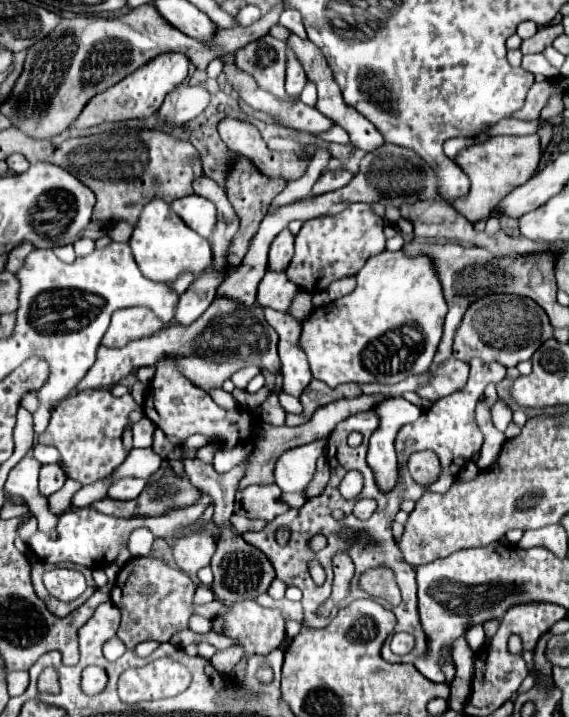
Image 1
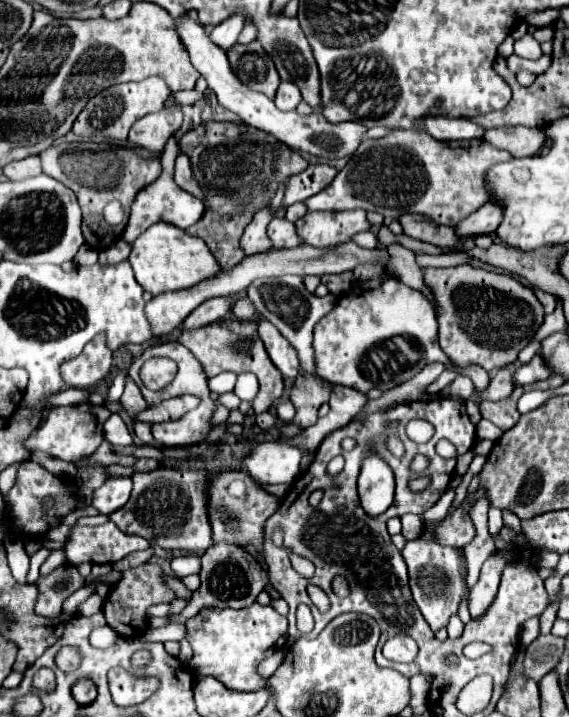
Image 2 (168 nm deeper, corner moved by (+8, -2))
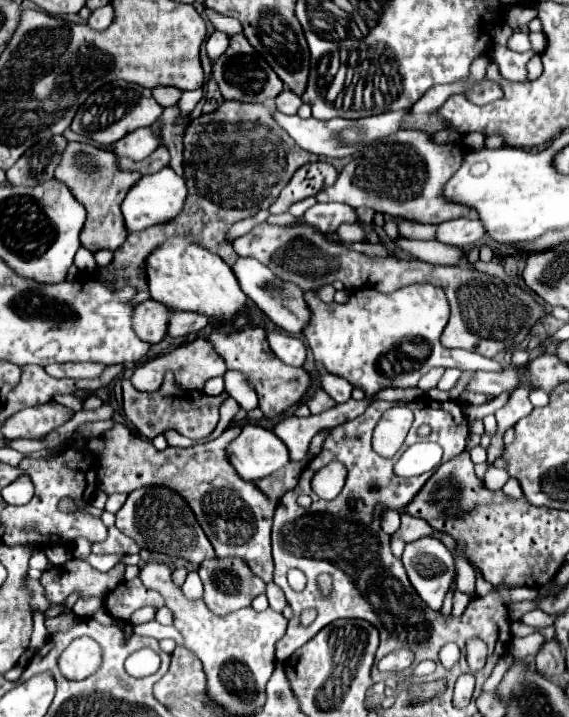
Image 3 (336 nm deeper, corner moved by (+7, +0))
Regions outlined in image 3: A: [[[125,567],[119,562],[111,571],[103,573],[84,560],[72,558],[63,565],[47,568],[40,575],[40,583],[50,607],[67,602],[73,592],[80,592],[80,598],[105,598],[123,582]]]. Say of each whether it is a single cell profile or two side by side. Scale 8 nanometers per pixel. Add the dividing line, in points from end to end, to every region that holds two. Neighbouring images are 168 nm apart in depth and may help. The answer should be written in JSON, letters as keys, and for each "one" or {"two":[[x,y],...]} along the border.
{"A":"one"}

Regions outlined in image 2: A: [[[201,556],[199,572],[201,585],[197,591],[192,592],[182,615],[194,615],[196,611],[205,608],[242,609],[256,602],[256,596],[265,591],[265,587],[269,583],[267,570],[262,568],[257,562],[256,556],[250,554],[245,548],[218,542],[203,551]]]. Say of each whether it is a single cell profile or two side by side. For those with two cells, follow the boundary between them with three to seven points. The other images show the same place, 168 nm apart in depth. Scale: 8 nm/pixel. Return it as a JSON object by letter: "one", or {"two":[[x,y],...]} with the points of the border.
{"A":"one"}

